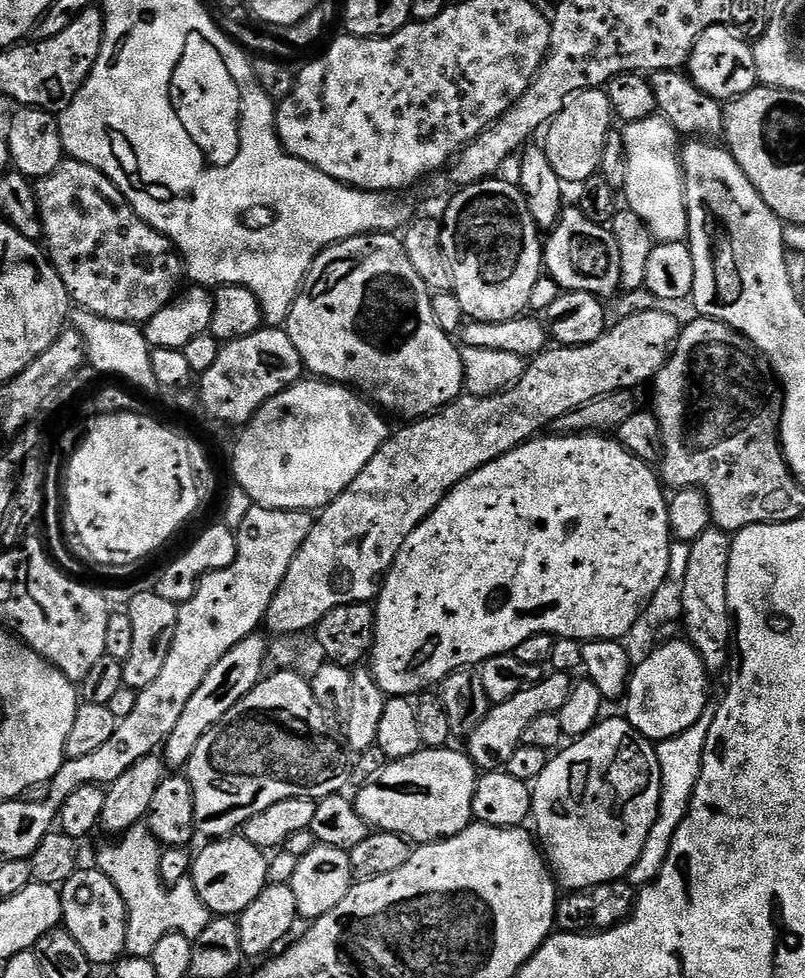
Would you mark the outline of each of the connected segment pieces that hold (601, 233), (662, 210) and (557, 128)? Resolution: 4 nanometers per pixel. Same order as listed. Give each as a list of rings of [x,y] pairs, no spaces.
[[[576,206],[565,207],[560,223],[547,233],[544,267],[547,275],[566,292],[588,292],[591,296],[611,298],[622,288],[620,251],[611,227],[594,223]]]
[[[662,115],[647,116],[622,128],[627,148],[627,173],[632,178],[632,192],[637,200],[631,211],[642,218],[653,237],[661,244],[685,243],[688,238],[688,210],[684,206],[686,179],[682,163],[682,137]]]
[[[589,90],[576,93],[553,118],[552,123],[547,125],[548,141],[543,141],[542,147],[550,158],[550,166],[554,166],[565,185],[583,185],[599,173],[596,171],[604,164],[607,136],[614,130],[612,120],[614,121],[614,113],[607,91]]]

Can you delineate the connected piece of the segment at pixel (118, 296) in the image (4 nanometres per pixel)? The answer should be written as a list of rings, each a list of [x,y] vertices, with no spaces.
[[[68,158],[65,159],[63,164],[60,164],[58,170],[56,170],[54,174],[44,176],[42,179],[35,181],[34,198],[38,203],[38,214],[42,219],[43,237],[46,240],[48,238],[46,248],[50,253],[50,259],[52,264],[58,270],[62,282],[66,286],[71,303],[75,305],[77,309],[92,312],[95,316],[102,317],[106,322],[112,323],[113,320],[116,324],[140,324],[139,326],[144,326],[147,325],[150,318],[154,318],[154,314],[158,314],[158,310],[162,310],[169,302],[171,302],[171,300],[176,299],[182,288],[180,279],[183,281],[186,276],[184,257],[177,252],[176,246],[171,240],[167,240],[167,238],[158,230],[154,230],[138,213],[136,213],[132,208],[132,203],[126,199],[122,194],[122,190],[109,176],[102,174],[94,166],[83,164],[77,160]]]

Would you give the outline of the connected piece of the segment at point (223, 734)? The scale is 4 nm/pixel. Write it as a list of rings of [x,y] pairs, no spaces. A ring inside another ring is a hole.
[[[293,670],[291,672],[279,672],[273,676],[264,676],[260,683],[254,686],[254,690],[250,690],[250,694],[246,694],[246,698],[242,698],[242,702],[238,702],[238,706],[234,706],[234,710],[230,710],[230,714],[226,714],[226,718],[222,718],[222,722],[215,724],[204,735],[202,742],[198,742],[198,750],[194,750],[194,754],[190,758],[186,775],[194,790],[194,814],[201,837],[223,838],[239,833],[244,824],[250,822],[250,818],[254,818],[254,814],[262,814],[262,810],[274,806],[274,802],[286,802],[286,798],[310,798],[317,801],[327,796],[343,793],[345,791],[344,787],[349,787],[352,784],[354,756],[348,747],[347,740],[344,738],[344,733],[337,725],[336,728],[332,725],[333,717],[326,710],[322,710],[322,706],[318,704],[318,698],[314,696],[311,683],[305,677],[303,680],[298,673],[299,671]]]

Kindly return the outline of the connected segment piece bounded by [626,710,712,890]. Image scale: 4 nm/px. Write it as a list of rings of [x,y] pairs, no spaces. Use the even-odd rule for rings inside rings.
[[[707,710],[684,733],[656,744],[658,766],[662,770],[662,798],[660,799],[660,813],[650,830],[650,838],[646,840],[646,846],[642,848],[642,855],[638,858],[638,862],[634,862],[634,866],[626,877],[628,883],[637,890],[658,878],[658,874],[670,854],[674,834],[678,830],[678,826],[682,826],[688,813],[688,807],[692,805],[692,795],[698,786],[702,758],[706,750],[706,734],[710,734],[711,725],[712,712]]]

